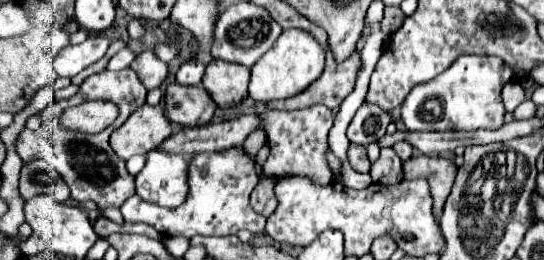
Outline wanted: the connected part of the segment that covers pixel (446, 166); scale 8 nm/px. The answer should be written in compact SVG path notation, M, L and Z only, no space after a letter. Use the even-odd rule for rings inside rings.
M412 157L404 161L404 177L406 179L418 179L424 177L430 183L432 197L434 197L434 215L442 215L442 207L446 203L446 195L452 189L454 177L456 177L456 163L452 159L444 157Z

